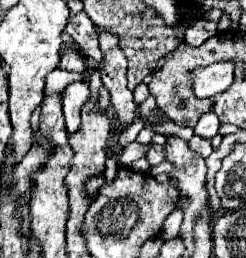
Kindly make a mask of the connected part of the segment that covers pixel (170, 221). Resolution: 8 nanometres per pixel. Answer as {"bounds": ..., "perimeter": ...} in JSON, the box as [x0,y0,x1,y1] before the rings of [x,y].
{"bounds":[160,208,183,241],"perimeter":[[[176,208],[164,221],[162,230],[160,232],[160,237],[165,241],[177,237],[182,221],[183,212]]]}

